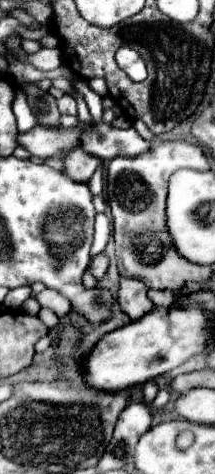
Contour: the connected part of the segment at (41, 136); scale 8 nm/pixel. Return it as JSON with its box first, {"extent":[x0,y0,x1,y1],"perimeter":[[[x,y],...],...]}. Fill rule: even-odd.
{"extent":[17,127,81,159],"perimeter":[[[33,127],[27,133],[17,135],[17,143],[27,149],[31,155],[47,159],[57,153],[67,151],[69,147],[79,145],[81,127],[75,129],[51,129],[51,127]]]}

